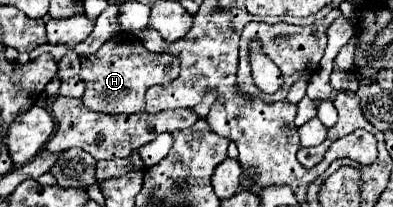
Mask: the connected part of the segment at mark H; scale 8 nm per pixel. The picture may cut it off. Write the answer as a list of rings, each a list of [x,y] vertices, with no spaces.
[[[116,34],[96,54],[80,56],[80,78],[86,84],[82,102],[88,110],[104,114],[134,114],[144,110],[144,94],[154,84],[168,84],[180,74],[180,60],[170,54],[148,52],[140,38]]]

